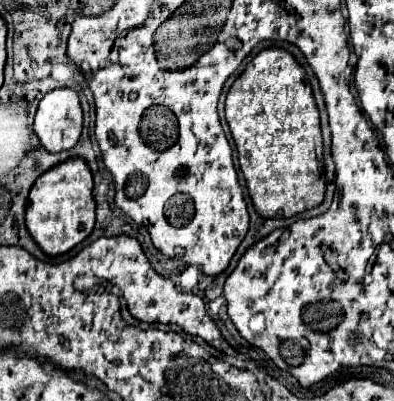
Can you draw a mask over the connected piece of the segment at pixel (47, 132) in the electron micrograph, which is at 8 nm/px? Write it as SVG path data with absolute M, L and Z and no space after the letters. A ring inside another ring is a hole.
M57 88L45 94L35 114L35 134L51 154L71 150L81 136L83 110L75 90Z

